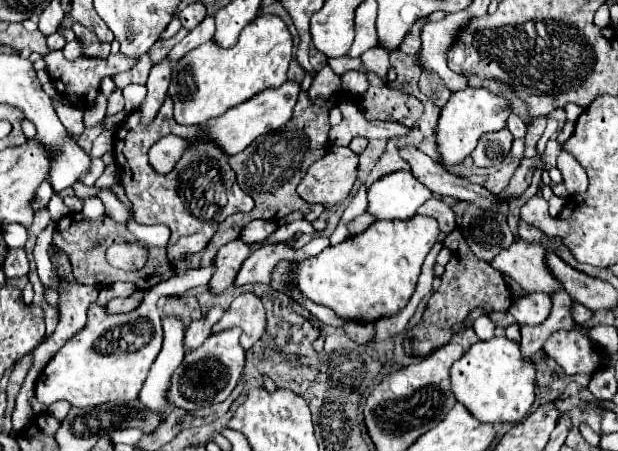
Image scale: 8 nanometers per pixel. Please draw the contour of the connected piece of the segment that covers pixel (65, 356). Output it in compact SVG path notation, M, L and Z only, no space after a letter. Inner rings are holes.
M211 265L189 270L185 275L174 275L170 280L152 286L144 294L144 304L128 314L106 314L102 306L90 306L86 328L70 338L42 370L34 390L36 398L46 406L54 404L56 400L66 400L74 408L104 404L118 398L138 398L148 370L162 346L162 322L156 300L160 296L182 294L190 288L208 285L214 272L215 266Z

